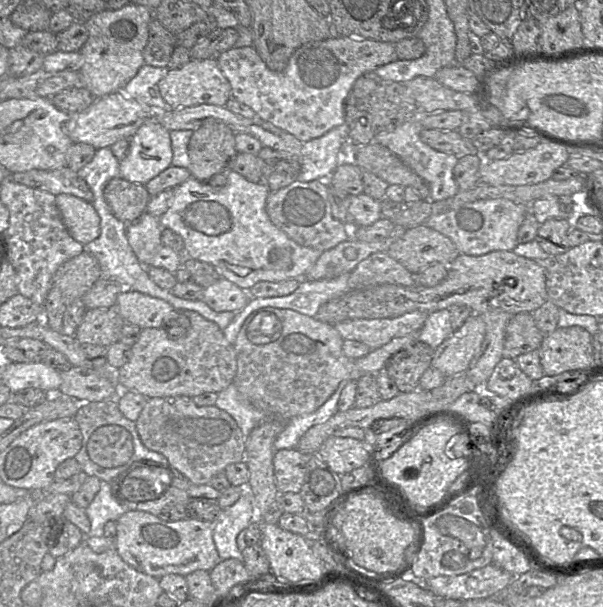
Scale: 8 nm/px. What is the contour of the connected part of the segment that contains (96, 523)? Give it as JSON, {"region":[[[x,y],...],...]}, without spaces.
{"region":[[[102,481],[99,492],[86,508],[86,514],[90,520],[90,531],[86,536],[104,537],[105,524],[108,521],[117,521],[129,510],[114,498],[110,482]]]}

